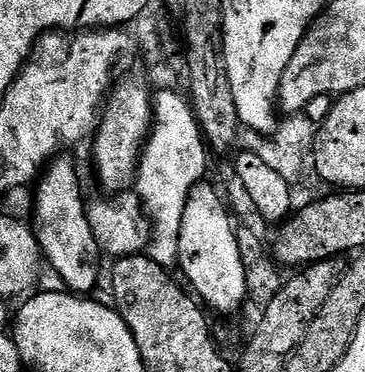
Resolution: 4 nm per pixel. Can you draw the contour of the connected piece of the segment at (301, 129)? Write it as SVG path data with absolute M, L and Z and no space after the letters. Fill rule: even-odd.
M291 113L281 119L278 127L270 135L263 134L256 130L252 130L251 127L241 126L238 128L238 145L245 151L254 153L258 158L263 159L267 163L270 170L274 170L280 178L284 179L291 188L294 196L292 198L292 210L302 211L306 209L310 204L314 203L316 199L316 193L314 193L314 186L319 183L318 171L316 170L316 158L315 158L315 138L317 136L318 126L308 118L306 113Z

